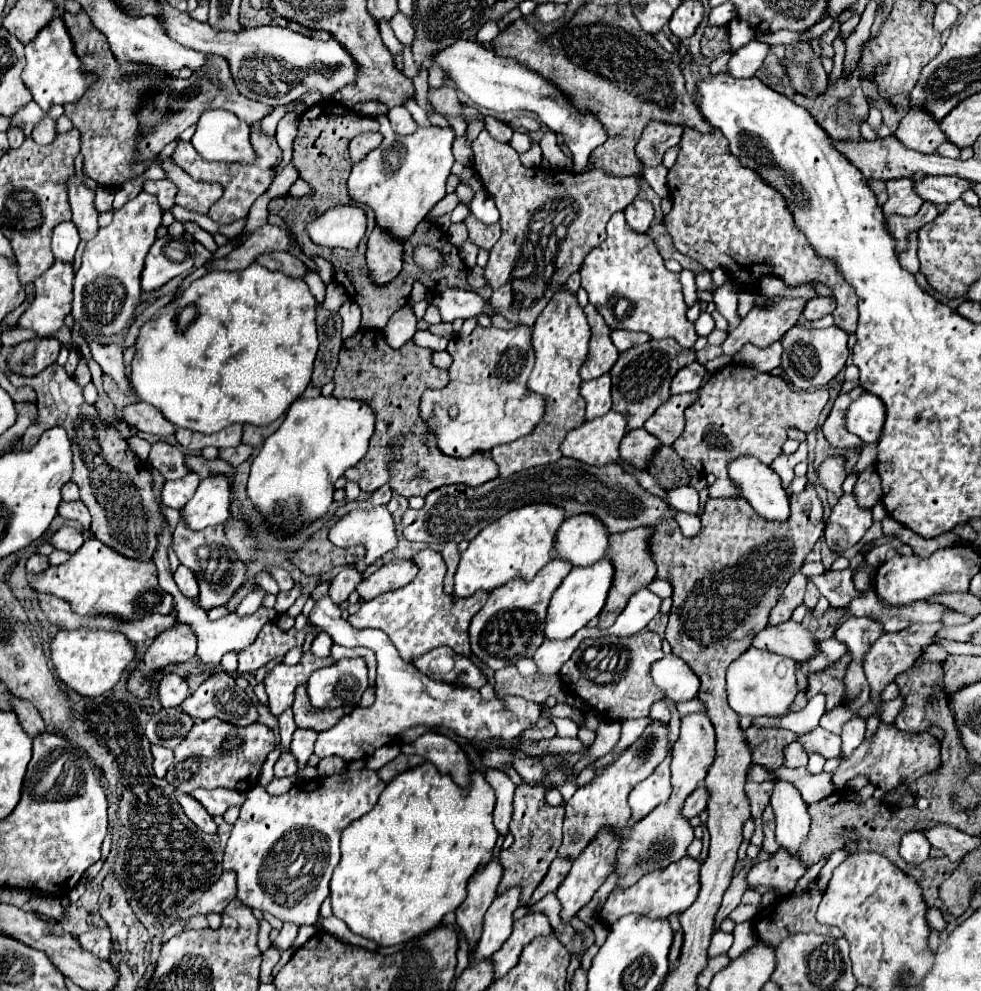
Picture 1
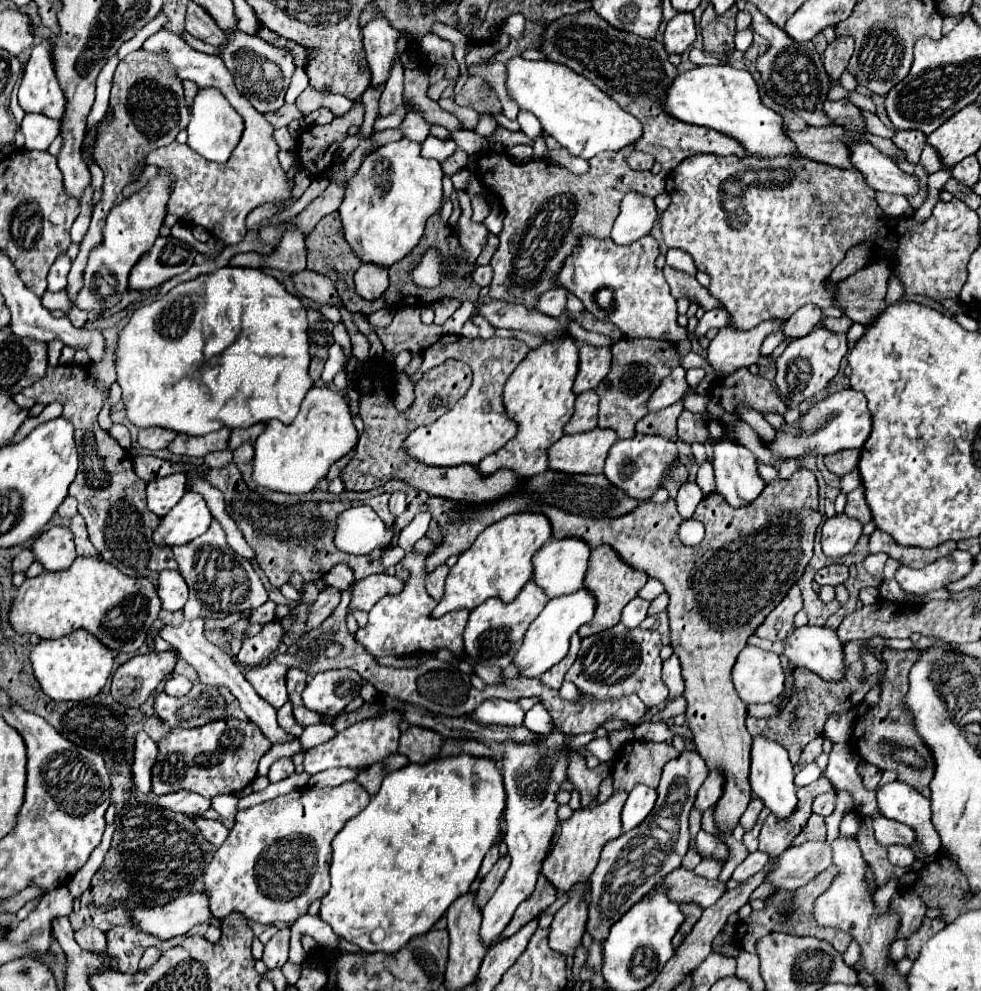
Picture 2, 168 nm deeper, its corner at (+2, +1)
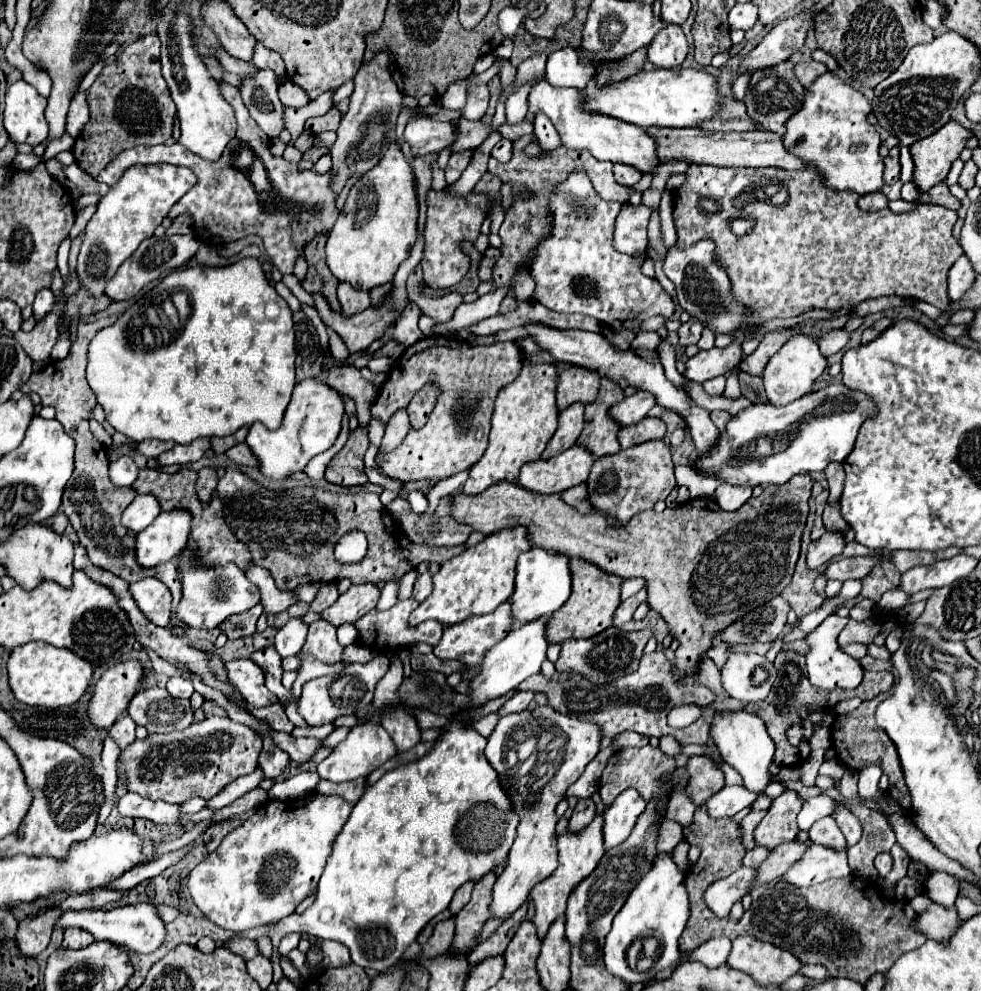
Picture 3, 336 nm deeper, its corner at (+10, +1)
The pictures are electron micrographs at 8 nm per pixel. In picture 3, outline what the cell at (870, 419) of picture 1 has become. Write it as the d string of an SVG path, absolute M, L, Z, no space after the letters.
M832 383L820 391L806 393L804 397L796 399L794 403L786 407L774 407L770 403L754 403L746 407L744 411L740 411L738 415L734 415L726 423L726 431L720 433L714 447L708 453L698 455L696 459L690 459L690 465L706 475L718 477L722 483L740 481L742 487L784 485L794 475L802 475L810 471L824 471L826 465L832 461L842 463L854 449L854 441L856 441L856 435L862 423L874 417L876 413L878 413L876 403L872 401L870 395L862 391L854 391L846 387L844 383Z

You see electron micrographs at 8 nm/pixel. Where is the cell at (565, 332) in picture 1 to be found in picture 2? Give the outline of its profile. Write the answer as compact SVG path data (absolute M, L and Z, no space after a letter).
M572 335L558 337L558 341L542 341L540 347L528 351L504 387L504 407L518 423L518 433L502 449L498 449L498 453L492 453L478 463L478 471L482 475L490 475L498 469L510 469L520 477L532 477L548 469L548 447L564 435L564 427L574 413L576 395L572 385L576 373L578 343Z

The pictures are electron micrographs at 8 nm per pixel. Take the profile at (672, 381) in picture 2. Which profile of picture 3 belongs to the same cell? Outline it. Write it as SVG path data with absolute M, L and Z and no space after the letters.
M636 391L634 395L626 397L618 405L614 405L614 409L610 409L610 417L614 417L614 421L618 421L620 427L626 427L626 425L642 421L654 405L656 405L656 401L650 393Z

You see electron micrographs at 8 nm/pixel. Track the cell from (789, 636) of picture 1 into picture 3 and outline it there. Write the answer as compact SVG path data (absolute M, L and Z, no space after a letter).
M830 615L822 625L818 625L808 637L806 643L810 645L810 653L806 655L806 669L808 669L808 679L812 685L820 687L820 689L856 689L862 683L864 671L860 667L860 663L856 659L852 659L850 655L842 653L838 647L838 633L846 627L848 619L842 619L838 615Z

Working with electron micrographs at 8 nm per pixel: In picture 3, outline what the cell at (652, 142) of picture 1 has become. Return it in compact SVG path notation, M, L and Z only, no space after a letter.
M620 163L614 165L614 179L616 179L618 183L622 183L622 185L632 187L632 185L636 185L636 183L640 181L640 177L642 177L642 175L640 175L634 167L620 165Z

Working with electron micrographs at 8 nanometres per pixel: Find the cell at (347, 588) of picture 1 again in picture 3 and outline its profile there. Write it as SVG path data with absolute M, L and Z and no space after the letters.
M290 619L278 633L274 639L274 649L278 651L278 655L282 659L298 655L304 641L306 641L306 633L308 627L302 623L302 619Z

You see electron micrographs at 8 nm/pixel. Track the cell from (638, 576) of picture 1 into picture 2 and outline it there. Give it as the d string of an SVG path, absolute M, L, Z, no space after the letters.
M602 545L602 547L592 549L584 587L590 589L596 597L596 613L594 613L594 621L590 621L590 625L582 625L582 629L578 629L578 635L588 637L588 635L594 635L594 633L614 627L620 621L620 613L622 613L624 605L636 597L638 589L642 585L646 585L646 581L648 581L648 575L644 571L632 569L626 561L622 561L622 557L618 557L618 553L612 547Z

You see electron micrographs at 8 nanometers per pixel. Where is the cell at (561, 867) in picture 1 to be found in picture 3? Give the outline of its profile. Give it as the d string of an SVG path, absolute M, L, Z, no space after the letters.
M524 903L498 931L494 931L486 941L482 941L482 943L474 949L474 953L470 953L470 957L468 957L468 971L472 971L474 965L480 963L480 961L504 953L506 945L510 943L510 939L512 939L514 933L518 931L520 923L526 919L526 911L528 911L528 905Z

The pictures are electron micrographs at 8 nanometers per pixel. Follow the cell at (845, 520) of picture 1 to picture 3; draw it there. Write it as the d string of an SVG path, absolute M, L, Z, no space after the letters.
M824 533L816 543L810 543L808 555L806 555L806 567L810 571L822 567L824 563L828 563L832 557L840 555L844 549L844 535L842 533Z

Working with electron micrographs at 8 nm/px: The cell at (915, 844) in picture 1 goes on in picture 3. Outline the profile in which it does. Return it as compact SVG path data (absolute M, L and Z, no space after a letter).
M880 853L880 855L874 859L874 865L876 865L880 877L886 877L886 875L890 873L890 869L892 869L892 855L890 855L890 853Z

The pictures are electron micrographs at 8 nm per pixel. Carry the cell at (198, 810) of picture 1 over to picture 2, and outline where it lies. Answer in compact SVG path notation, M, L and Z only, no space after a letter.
M194 817L194 825L198 825L200 833L214 845L222 845L222 841L228 835L228 829L220 823L220 821L212 821L212 819L204 819L204 817Z

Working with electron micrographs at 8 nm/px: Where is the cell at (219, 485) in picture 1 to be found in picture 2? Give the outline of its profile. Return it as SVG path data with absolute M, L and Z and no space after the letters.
M186 491L186 495L174 505L174 509L154 531L154 543L170 547L184 545L206 533L210 523L212 513L206 505L206 499L196 491Z

